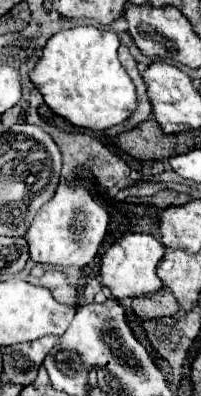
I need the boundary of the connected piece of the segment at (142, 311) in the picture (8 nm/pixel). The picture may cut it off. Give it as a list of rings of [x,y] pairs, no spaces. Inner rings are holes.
[[[164,290],[164,292],[132,298],[132,310],[142,320],[150,320],[150,318],[162,318],[162,316],[174,316],[180,310],[180,306],[174,294]]]

